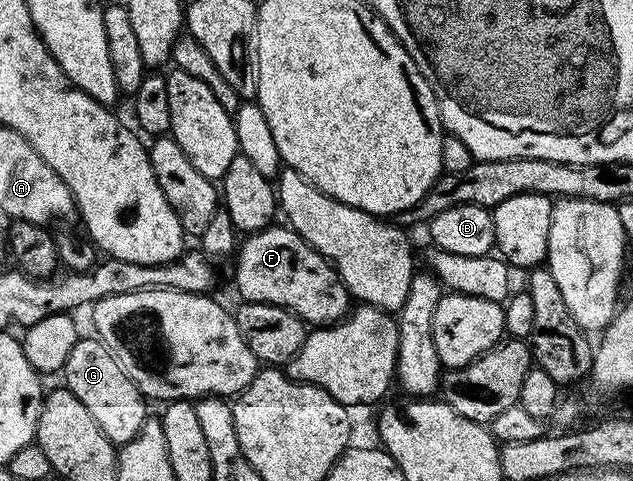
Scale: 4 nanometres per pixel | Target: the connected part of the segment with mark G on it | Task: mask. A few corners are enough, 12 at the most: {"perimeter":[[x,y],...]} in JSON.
{"perimeter":[[97,338],[68,354],[64,387],[116,446],[148,400]]}

